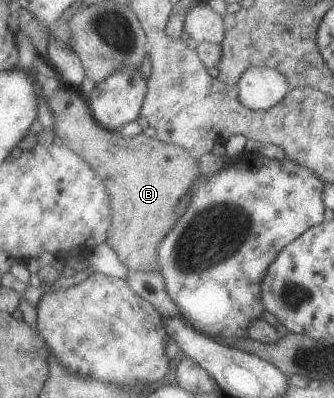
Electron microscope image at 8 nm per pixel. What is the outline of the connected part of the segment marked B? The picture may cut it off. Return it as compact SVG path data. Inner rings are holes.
M58 89L48 94L51 110L55 113L57 122L54 127L57 136L63 144L80 154L94 169L97 169L106 182L112 187L114 205L114 225L108 236L108 243L114 247L121 262L132 270L160 271L158 245L170 233L170 227L176 225L178 215L176 207L180 199L189 193L190 186L202 174L199 160L182 146L166 143L158 137L149 137L144 133L135 136L122 136L117 130L109 130L95 117L88 98L84 99L74 89Z

